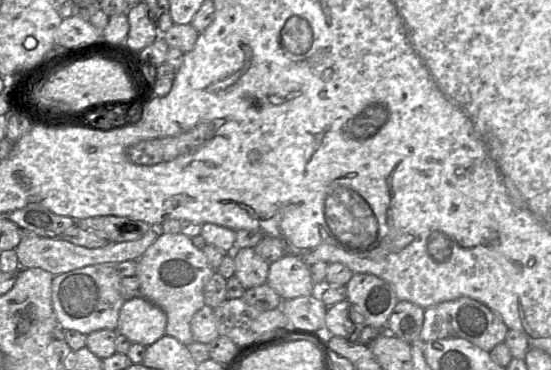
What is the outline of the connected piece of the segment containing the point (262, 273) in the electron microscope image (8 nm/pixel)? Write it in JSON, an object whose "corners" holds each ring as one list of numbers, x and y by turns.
{"corners":[[240,248,233,251,235,276,245,289,267,283,270,264,262,259,254,248]]}

